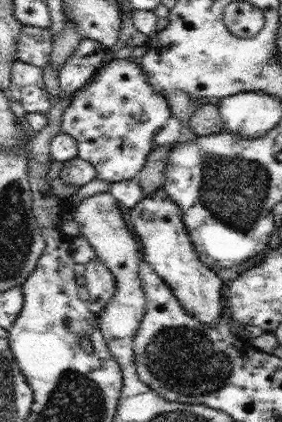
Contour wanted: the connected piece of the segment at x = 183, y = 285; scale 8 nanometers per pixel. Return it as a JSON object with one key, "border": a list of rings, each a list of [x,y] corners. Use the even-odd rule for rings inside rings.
{"border":[[[168,146],[158,147],[146,157],[144,167],[136,176],[143,199],[131,208],[130,222],[140,237],[142,257],[152,265],[156,274],[166,281],[174,292],[174,296],[178,298],[178,302],[190,312],[190,316],[194,316],[194,320],[198,320],[204,326],[214,326],[220,322],[220,314],[222,314],[223,282],[214,269],[206,266],[199,259],[190,234],[182,222],[182,212],[178,204],[174,204],[161,191],[161,186],[164,184],[166,159],[170,155],[170,150]]]}

